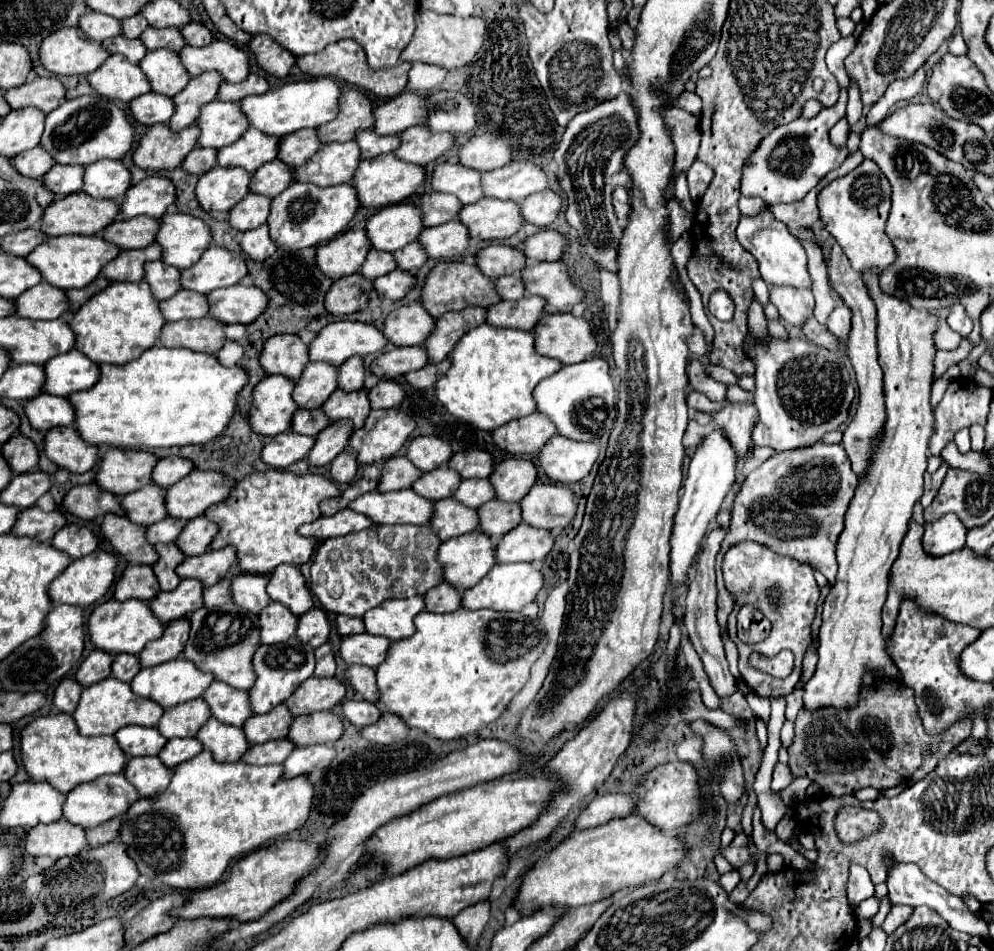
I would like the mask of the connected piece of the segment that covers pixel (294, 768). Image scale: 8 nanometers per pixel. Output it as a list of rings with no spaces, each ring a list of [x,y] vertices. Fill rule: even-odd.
[[[311,745],[311,747],[297,747],[283,763],[285,777],[307,775],[315,769],[327,767],[335,759],[335,749],[331,745]]]

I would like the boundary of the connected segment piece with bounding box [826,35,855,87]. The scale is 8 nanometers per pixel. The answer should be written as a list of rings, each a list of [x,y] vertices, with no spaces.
[[[847,37],[847,39],[839,39],[826,54],[826,63],[829,64],[830,72],[837,77],[837,83],[839,87],[849,87],[849,79],[847,79],[847,73],[845,73],[845,57],[853,51],[853,45],[855,45],[855,37]]]

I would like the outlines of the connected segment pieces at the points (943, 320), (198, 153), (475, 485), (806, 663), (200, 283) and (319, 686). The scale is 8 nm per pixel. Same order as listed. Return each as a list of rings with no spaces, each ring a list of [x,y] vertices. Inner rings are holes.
[[[933,309],[931,311],[937,317],[937,328],[934,333],[934,343],[937,350],[954,350],[961,343],[962,337],[947,325],[949,309]]]
[[[197,147],[193,149],[187,159],[183,161],[183,169],[187,173],[197,173],[197,175],[203,175],[207,173],[209,169],[213,169],[217,165],[217,149],[205,149],[205,147]]]
[[[465,479],[465,481],[461,481],[461,485],[453,497],[457,501],[461,501],[463,505],[477,509],[483,503],[495,499],[495,489],[489,479]]]
[[[813,633],[813,643],[811,643],[811,649],[807,651],[807,655],[805,655],[805,659],[803,659],[803,673],[801,673],[801,681],[799,681],[799,685],[803,685],[813,673],[815,673],[815,665],[817,665],[817,633]]]
[[[211,245],[193,267],[183,271],[181,283],[183,283],[183,289],[211,293],[213,289],[205,289],[205,285],[231,287],[231,285],[237,285],[247,275],[247,271],[249,269],[241,253]]]
[[[309,677],[285,703],[297,717],[313,711],[329,711],[345,697],[345,693],[345,685],[335,677]]]

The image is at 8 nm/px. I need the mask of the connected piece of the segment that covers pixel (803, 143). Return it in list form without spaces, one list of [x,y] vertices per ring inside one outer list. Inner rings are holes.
[[[841,89],[837,105],[829,109],[821,109],[817,117],[791,121],[783,127],[777,127],[769,137],[761,141],[755,153],[749,157],[743,179],[741,179],[741,195],[745,197],[761,197],[767,205],[773,203],[793,203],[803,199],[829,171],[837,169],[845,157],[849,155],[847,145],[835,147],[829,141],[829,129],[845,115],[847,105],[847,91]]]

